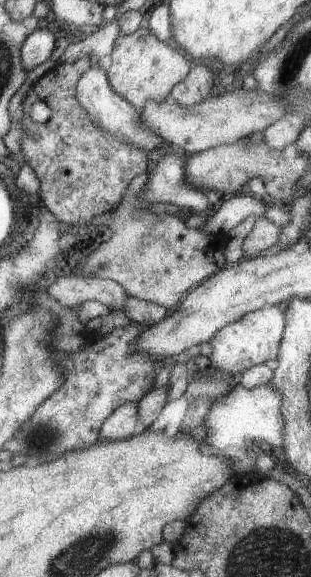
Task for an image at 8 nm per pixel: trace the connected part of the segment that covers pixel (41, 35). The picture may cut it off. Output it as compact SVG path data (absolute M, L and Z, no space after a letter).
M48 26L45 29L37 28L22 42L20 61L26 74L49 58L53 42L57 37L54 29L54 26Z

